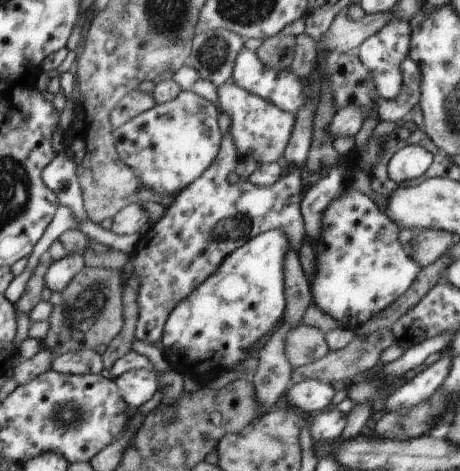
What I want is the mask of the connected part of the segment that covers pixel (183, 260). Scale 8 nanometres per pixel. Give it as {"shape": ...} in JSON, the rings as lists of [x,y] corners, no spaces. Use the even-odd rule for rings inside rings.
{"shape":[[[230,131],[222,136],[222,142],[220,143],[220,150],[213,162],[213,165],[203,172],[203,175],[195,180],[187,189],[184,189],[179,195],[174,198],[174,202],[169,205],[165,213],[162,215],[162,218],[155,223],[152,223],[149,231],[141,236],[140,242],[136,246],[136,250],[133,254],[136,256],[134,262],[135,271],[133,277],[138,278],[138,296],[136,299],[136,304],[138,305],[138,322],[136,325],[136,330],[134,331],[135,338],[143,341],[144,343],[151,345],[161,345],[162,337],[164,334],[164,327],[167,323],[167,318],[169,314],[179,305],[182,301],[185,301],[197,288],[203,283],[206,282],[218,269],[219,266],[222,266],[222,263],[225,261],[225,258],[228,255],[231,255],[236,249],[239,249],[241,246],[244,246],[249,240],[252,240],[254,237],[257,237],[263,232],[275,229],[282,228],[288,237],[290,238],[290,244],[292,250],[298,254],[301,250],[303,244],[303,239],[306,236],[306,229],[304,228],[304,219],[302,218],[300,203],[302,202],[302,185],[299,174],[305,169],[305,167],[295,167],[292,174],[287,174],[283,176],[278,182],[275,182],[272,186],[269,187],[259,187],[254,186],[248,181],[240,181],[237,184],[231,184],[229,182],[229,173],[234,172],[236,165],[239,161],[239,152],[238,147],[236,146],[236,140],[234,141],[233,136],[230,134]]]}

